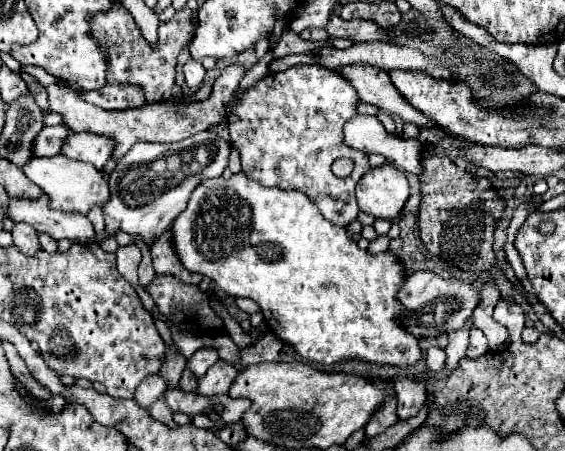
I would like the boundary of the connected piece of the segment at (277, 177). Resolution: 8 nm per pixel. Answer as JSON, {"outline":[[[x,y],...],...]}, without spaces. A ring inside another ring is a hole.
{"outline":[[[293,65],[285,71],[265,75],[243,93],[241,101],[235,105],[229,117],[231,147],[241,155],[243,173],[249,179],[257,181],[263,187],[301,191],[317,205],[317,209],[327,221],[339,227],[347,227],[351,221],[357,219],[359,213],[355,201],[355,185],[371,169],[367,155],[349,149],[341,137],[345,121],[353,117],[353,113],[357,113],[357,91],[343,77],[339,77],[339,73],[321,65]],[[339,157],[351,157],[355,161],[355,169],[349,177],[341,179],[333,175],[331,163]]]}

